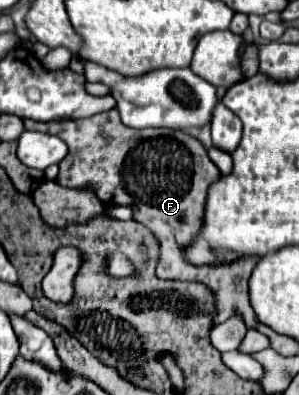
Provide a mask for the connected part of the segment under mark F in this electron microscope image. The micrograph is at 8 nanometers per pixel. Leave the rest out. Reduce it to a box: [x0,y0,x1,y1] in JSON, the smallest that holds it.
[25,108,261,328]

